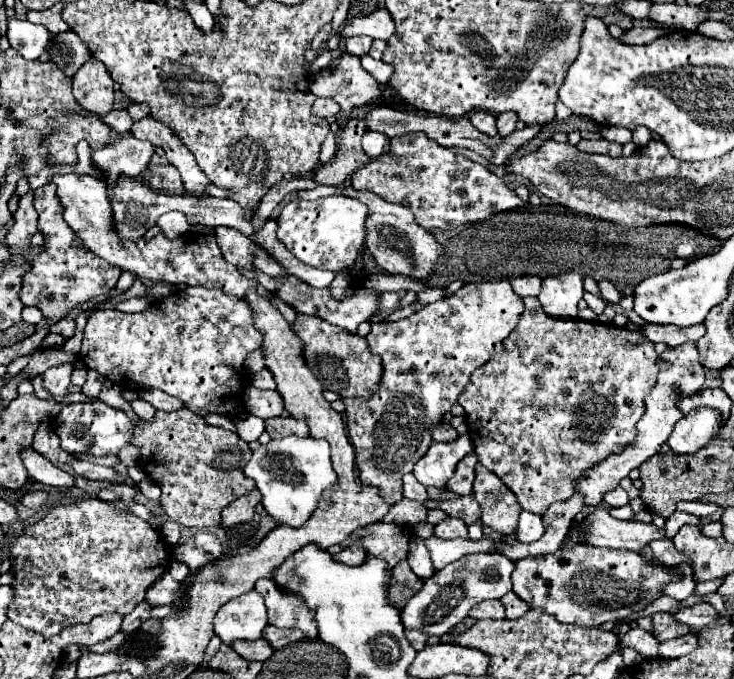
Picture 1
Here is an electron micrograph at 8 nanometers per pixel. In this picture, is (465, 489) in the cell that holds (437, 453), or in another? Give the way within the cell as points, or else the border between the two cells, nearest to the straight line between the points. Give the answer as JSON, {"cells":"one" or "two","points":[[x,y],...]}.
{"cells":"two","points":[[446,487],[447,481],[455,473],[457,463],[460,463],[461,459],[465,458],[465,455],[474,452]]}

